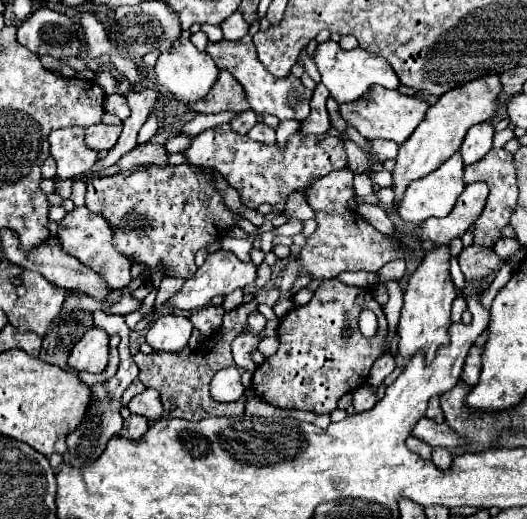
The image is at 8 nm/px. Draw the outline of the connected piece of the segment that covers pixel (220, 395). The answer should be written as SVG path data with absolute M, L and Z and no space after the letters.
M235 366L219 370L211 380L211 398L215 402L237 402L245 392L241 384L241 374Z

